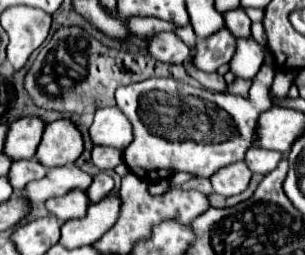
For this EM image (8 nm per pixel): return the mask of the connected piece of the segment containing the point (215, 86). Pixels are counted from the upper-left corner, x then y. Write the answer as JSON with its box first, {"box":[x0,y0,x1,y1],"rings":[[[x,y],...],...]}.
{"box":[184,61,228,93],"rings":[[[186,61],[184,67],[202,87],[206,87],[210,91],[216,91],[216,93],[226,93],[228,91],[228,85],[226,85],[222,75],[218,75],[218,73],[198,73],[190,61]]]}

